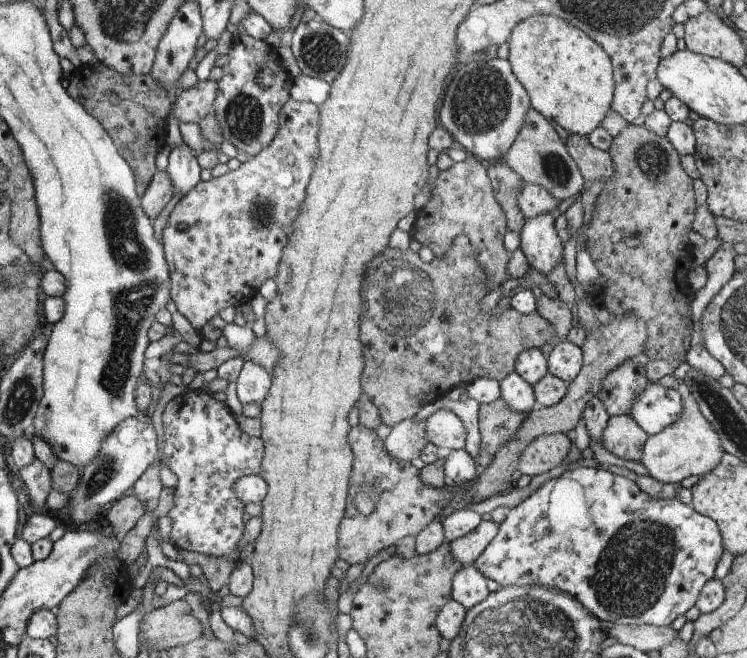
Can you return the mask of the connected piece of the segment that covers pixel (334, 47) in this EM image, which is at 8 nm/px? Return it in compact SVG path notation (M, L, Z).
M315 18L298 25L291 38L290 48L302 73L331 83L342 72L344 64L347 64L351 37L349 33L330 26L323 19Z

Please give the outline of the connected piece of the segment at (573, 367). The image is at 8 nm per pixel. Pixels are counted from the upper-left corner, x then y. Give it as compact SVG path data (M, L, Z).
M559 339L548 355L547 366L550 374L569 385L582 368L582 350L568 340Z

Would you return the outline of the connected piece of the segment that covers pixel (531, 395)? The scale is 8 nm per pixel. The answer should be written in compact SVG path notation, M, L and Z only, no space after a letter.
M514 372L510 374L508 378L504 378L499 384L501 399L511 411L528 414L538 406L535 397L535 388L518 373Z

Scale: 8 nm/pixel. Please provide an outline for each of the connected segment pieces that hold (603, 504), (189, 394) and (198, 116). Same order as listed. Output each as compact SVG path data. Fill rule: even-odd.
M580 466L575 470L568 470L548 482L526 500L514 507L499 524L499 534L495 540L484 549L483 554L474 562L474 566L483 574L494 580L499 586L552 586L572 594L578 602L583 603L601 622L607 624L671 626L672 622L690 608L696 606L702 587L715 578L717 564L722 556L723 542L720 529L710 516L696 512L691 505L682 504L676 499L656 499L643 492L636 481L624 476L612 474L604 469Z
M188 390L172 399L162 415L164 443L158 458L170 468L176 478L174 506L167 514L172 520L169 542L188 552L200 552L214 558L228 558L238 550L238 542L244 532L245 506L236 498L234 486L239 478L247 475L259 475L262 470L266 444L261 437L244 434L237 418L225 403L216 400L211 392Z
M210 79L198 80L191 88L181 91L172 106L172 114L180 123L199 123L214 109L218 84Z

